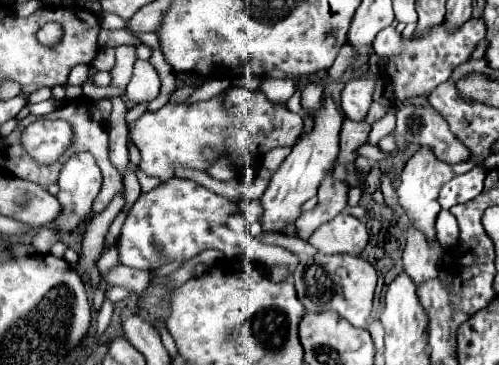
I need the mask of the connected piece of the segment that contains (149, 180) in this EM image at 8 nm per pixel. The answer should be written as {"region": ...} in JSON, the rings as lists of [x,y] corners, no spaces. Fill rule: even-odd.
{"region":[[[135,170],[135,174],[137,174],[137,178],[139,178],[141,192],[149,192],[149,190],[153,190],[153,188],[157,188],[157,186],[161,184],[161,180],[157,180],[157,178],[153,178],[153,176],[147,176],[147,174],[143,174],[141,170]]]}

